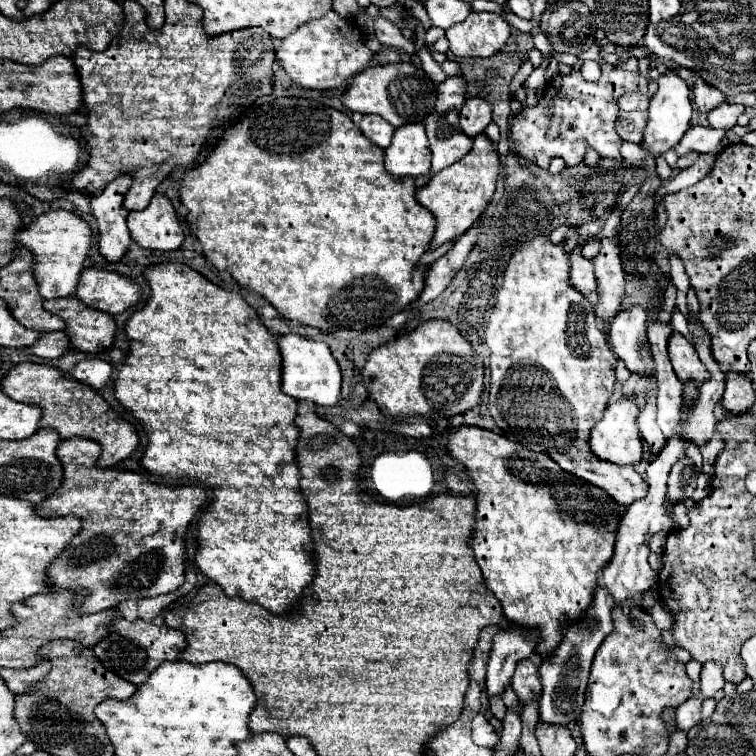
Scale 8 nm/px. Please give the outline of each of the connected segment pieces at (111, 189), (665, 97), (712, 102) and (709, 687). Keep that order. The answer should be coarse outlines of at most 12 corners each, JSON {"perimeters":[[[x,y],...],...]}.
{"perimeters":[[[118,176],[90,200],[98,250],[118,262],[132,242],[122,210],[130,180]],[[660,76],[642,148],[658,158],[688,130],[690,90]],[[704,80],[694,82],[694,102],[710,112],[724,102],[724,94]],[[706,662],[700,672],[700,690],[706,698],[724,688],[722,666]]]}

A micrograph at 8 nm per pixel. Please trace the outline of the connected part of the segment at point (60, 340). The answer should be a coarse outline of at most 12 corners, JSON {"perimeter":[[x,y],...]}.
{"perimeter":[[46,332],[30,352],[60,358],[70,342],[64,332]]}

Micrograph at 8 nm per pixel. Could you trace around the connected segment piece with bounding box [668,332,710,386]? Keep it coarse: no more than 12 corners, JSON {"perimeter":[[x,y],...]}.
{"perimeter":[[682,334],[670,336],[668,354],[678,380],[700,386],[710,372]]}

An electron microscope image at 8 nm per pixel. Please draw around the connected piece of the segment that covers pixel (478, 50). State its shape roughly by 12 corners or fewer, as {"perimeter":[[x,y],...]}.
{"perimeter":[[472,12],[446,30],[450,52],[488,58],[502,50],[510,24]]}

